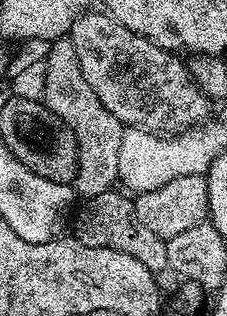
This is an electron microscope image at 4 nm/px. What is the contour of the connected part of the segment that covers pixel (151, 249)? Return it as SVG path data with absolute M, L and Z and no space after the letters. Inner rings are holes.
M112 190L97 194L92 200L86 201L82 205L84 208L80 212L78 209L73 216L74 239L80 240L85 246L121 250L121 254L130 254L137 258L137 262L141 262L141 266L145 266L153 274L159 274L159 271L167 268L167 241L143 225L141 218L137 218L135 213L134 199L130 195L127 197L122 194L127 195L122 191Z

